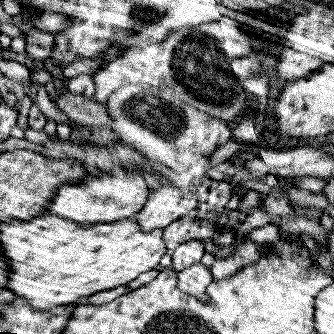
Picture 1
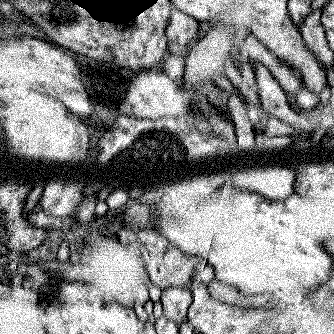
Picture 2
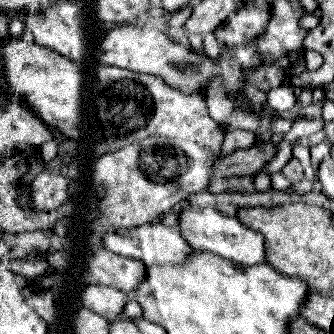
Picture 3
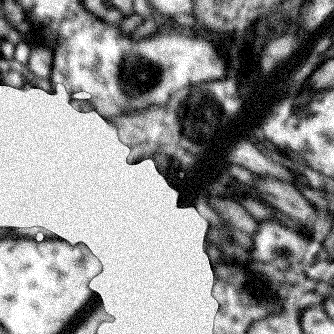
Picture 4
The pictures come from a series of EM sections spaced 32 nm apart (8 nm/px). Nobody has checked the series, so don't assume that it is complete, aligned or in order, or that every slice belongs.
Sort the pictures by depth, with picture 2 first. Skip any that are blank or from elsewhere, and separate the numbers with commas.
2, 3, 1, 4

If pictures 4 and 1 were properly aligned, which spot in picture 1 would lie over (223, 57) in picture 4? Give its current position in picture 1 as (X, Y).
(244, 34)

